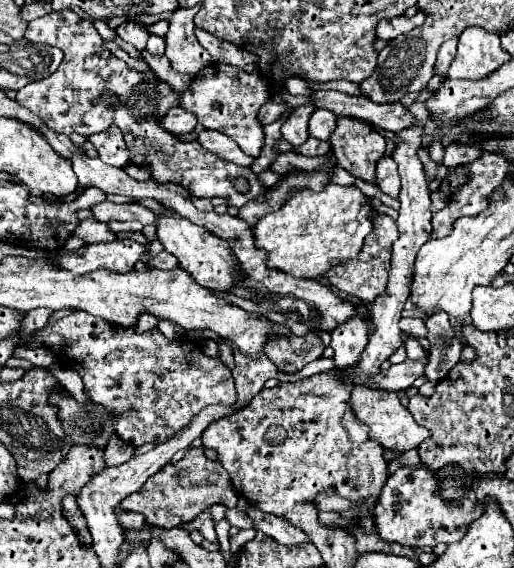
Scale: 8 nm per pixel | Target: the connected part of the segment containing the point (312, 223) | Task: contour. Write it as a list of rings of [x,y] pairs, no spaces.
[[[328,184],[322,192],[300,190],[278,212],[270,212],[258,220],[258,224],[252,228],[254,244],[256,248],[262,248],[268,252],[268,258],[266,258],[268,268],[282,270],[296,278],[318,278],[330,270],[332,260],[354,258],[360,252],[364,238],[372,232],[372,226],[374,226],[370,218],[372,212],[374,208],[366,204],[366,196],[356,186]]]

